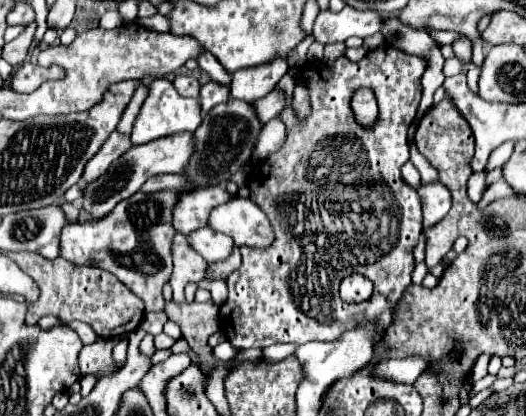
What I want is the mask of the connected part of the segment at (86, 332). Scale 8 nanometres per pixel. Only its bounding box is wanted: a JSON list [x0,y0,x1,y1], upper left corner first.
[70,323,98,345]

